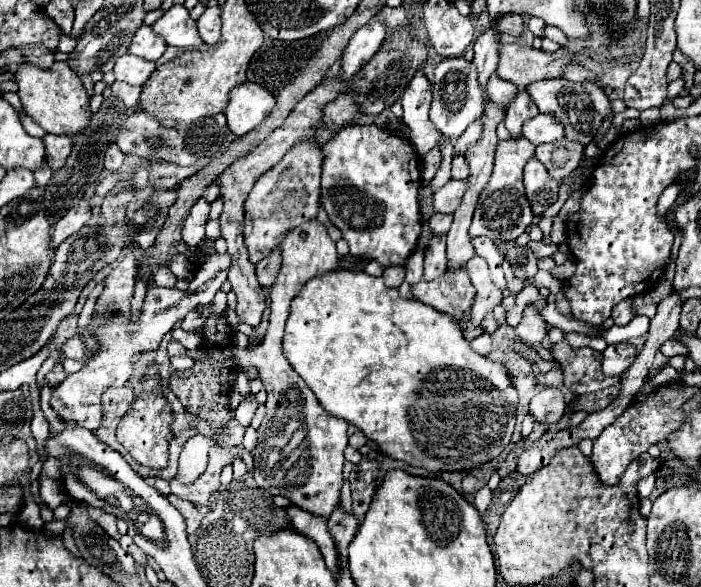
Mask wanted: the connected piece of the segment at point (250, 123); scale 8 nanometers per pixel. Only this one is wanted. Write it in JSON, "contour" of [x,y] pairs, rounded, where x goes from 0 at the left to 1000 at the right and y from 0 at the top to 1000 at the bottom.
{"contour":[[[344,141],[341,148],[330,152],[327,175],[321,186],[327,220],[344,233],[369,213],[381,193],[387,193],[392,179],[392,165],[367,141]]]}

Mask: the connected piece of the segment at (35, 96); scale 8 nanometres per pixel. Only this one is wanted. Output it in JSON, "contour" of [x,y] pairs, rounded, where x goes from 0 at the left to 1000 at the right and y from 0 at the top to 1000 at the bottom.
{"contour":[[[33,107],[33,114],[27,114],[21,128],[21,138],[27,145],[24,158],[30,165],[36,193],[47,199],[67,227],[107,233],[127,213],[130,206],[127,162],[116,145],[113,128],[96,107],[76,107],[76,114],[67,121]]]}

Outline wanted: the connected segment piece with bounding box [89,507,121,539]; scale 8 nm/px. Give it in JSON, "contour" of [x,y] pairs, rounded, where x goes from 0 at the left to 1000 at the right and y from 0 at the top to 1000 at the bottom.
{"contour":[[[130,864],[127,874],[130,874],[130,884],[136,884],[136,888],[138,888],[161,918],[170,918],[170,915],[173,915],[170,905],[167,905],[167,894],[164,894],[167,884],[164,884],[161,877],[155,877],[155,874],[147,871],[147,867],[133,867],[133,864]]]}

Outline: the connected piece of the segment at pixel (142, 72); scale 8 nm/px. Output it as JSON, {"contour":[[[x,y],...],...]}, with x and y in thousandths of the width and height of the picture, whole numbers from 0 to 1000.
{"contour":[[[175,94],[167,101],[161,124],[164,124],[167,138],[178,138],[184,145],[204,145],[221,118],[224,118],[224,111],[218,104],[198,101],[193,94]]]}

